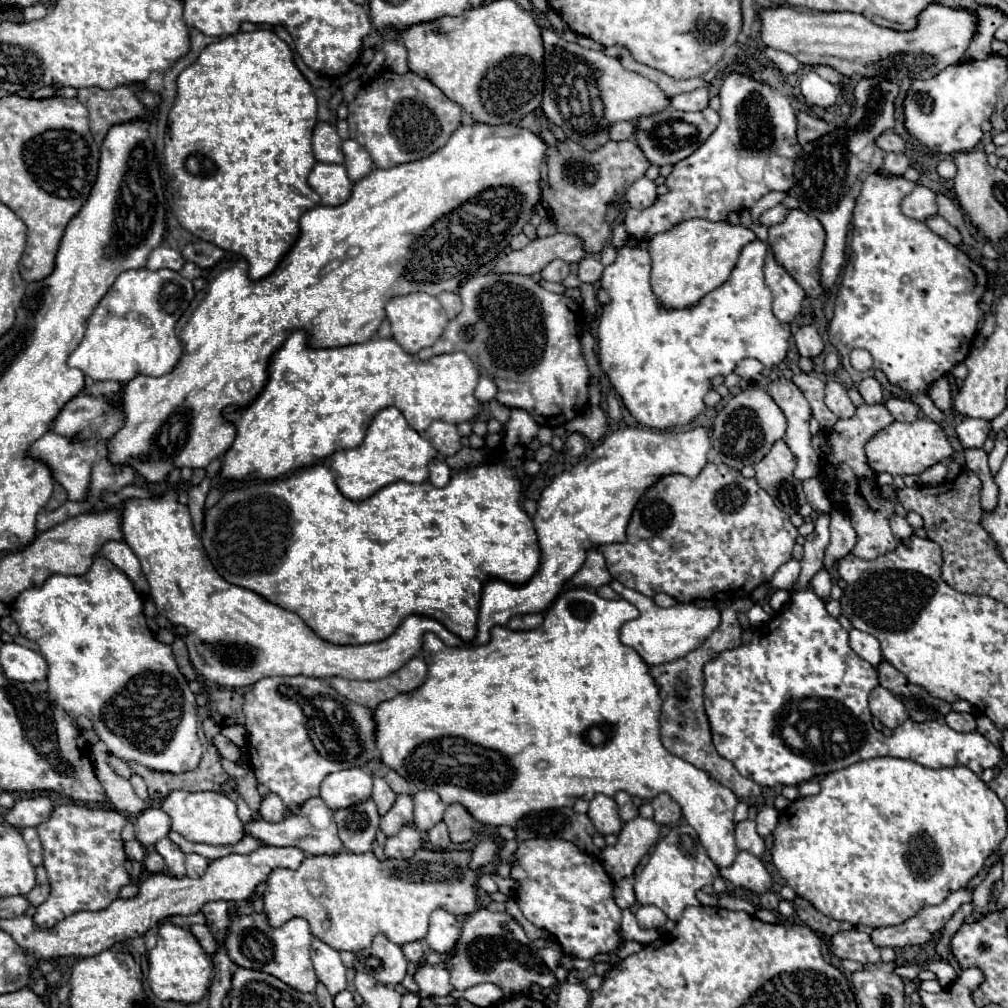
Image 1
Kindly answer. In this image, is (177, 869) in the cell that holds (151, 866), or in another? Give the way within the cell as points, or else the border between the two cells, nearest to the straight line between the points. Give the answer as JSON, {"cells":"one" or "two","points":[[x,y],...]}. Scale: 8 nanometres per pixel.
{"cells":"two","points":[[153,850],[156,850],[158,853],[160,853],[160,855],[162,855],[164,861],[166,862],[168,872]]}

